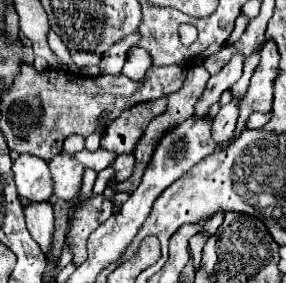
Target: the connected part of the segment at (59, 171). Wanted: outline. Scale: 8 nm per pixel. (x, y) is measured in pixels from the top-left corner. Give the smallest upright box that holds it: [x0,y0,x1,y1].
[49,135,85,201]

